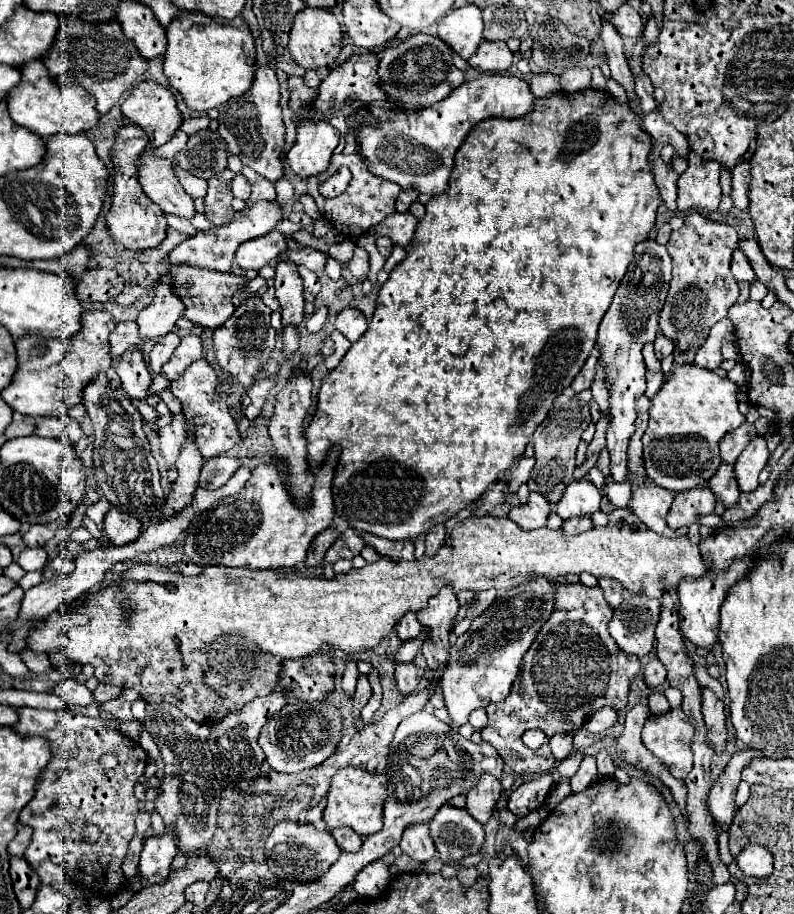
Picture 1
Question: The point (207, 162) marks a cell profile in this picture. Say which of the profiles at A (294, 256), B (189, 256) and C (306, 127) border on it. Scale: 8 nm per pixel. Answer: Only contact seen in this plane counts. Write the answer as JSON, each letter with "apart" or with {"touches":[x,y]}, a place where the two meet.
{"A":"apart","B":"apart","C":"apart"}

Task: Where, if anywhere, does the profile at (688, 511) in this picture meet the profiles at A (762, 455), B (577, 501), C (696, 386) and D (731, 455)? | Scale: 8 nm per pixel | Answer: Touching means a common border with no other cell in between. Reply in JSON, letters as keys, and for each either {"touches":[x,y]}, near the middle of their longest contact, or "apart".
{"A":"apart","B":"apart","C":{"touches":[690,488]},"D":"apart"}

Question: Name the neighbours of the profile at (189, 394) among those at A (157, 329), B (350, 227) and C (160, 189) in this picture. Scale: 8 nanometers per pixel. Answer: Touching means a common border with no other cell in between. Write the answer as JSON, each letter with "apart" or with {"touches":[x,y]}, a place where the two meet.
{"A":"apart","B":"apart","C":"apart"}

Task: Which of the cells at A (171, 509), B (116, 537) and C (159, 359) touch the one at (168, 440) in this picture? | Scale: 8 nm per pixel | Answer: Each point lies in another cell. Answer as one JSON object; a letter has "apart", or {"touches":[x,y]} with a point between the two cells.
{"A":{"touches":[181,447]},"B":"apart","C":"apart"}

